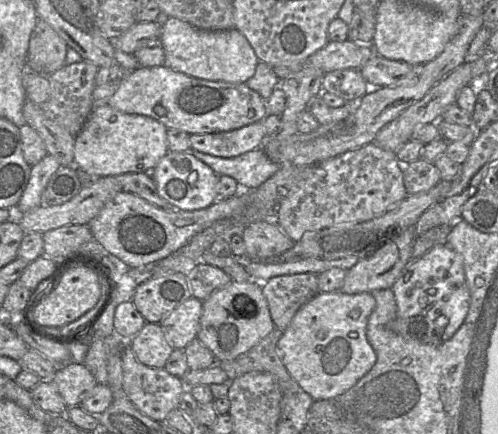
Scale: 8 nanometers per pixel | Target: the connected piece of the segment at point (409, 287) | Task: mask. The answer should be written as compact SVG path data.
M437 245L418 259L412 259L391 287L394 292L396 317L387 328L405 337L425 344L440 344L450 339L459 329L469 310L470 292L466 283L464 262L461 254L448 245Z

